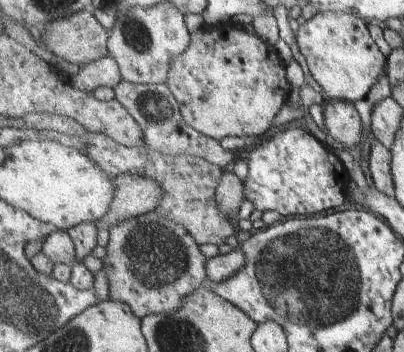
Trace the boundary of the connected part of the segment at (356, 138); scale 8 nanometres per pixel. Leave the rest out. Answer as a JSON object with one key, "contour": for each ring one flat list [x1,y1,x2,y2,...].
{"contour":[[347,100,331,102,326,106,324,123,332,138,342,143,351,153,360,143,364,133,362,117,354,102]]}

